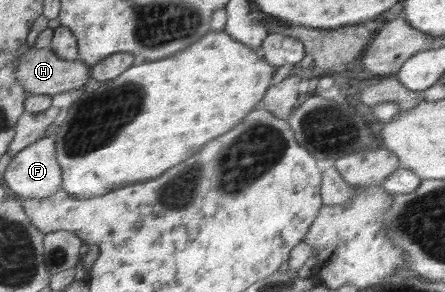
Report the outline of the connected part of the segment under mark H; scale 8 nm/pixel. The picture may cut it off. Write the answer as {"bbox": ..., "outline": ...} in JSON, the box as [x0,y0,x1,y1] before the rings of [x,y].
{"bbox":[17,47,93,95],"outline":[[[52,47],[46,48],[28,48],[27,52],[19,52],[19,60],[17,60],[19,72],[19,81],[27,88],[31,95],[52,95],[84,89],[90,84],[92,79],[93,67],[86,64],[82,58],[78,60],[70,60],[62,58]]]}

